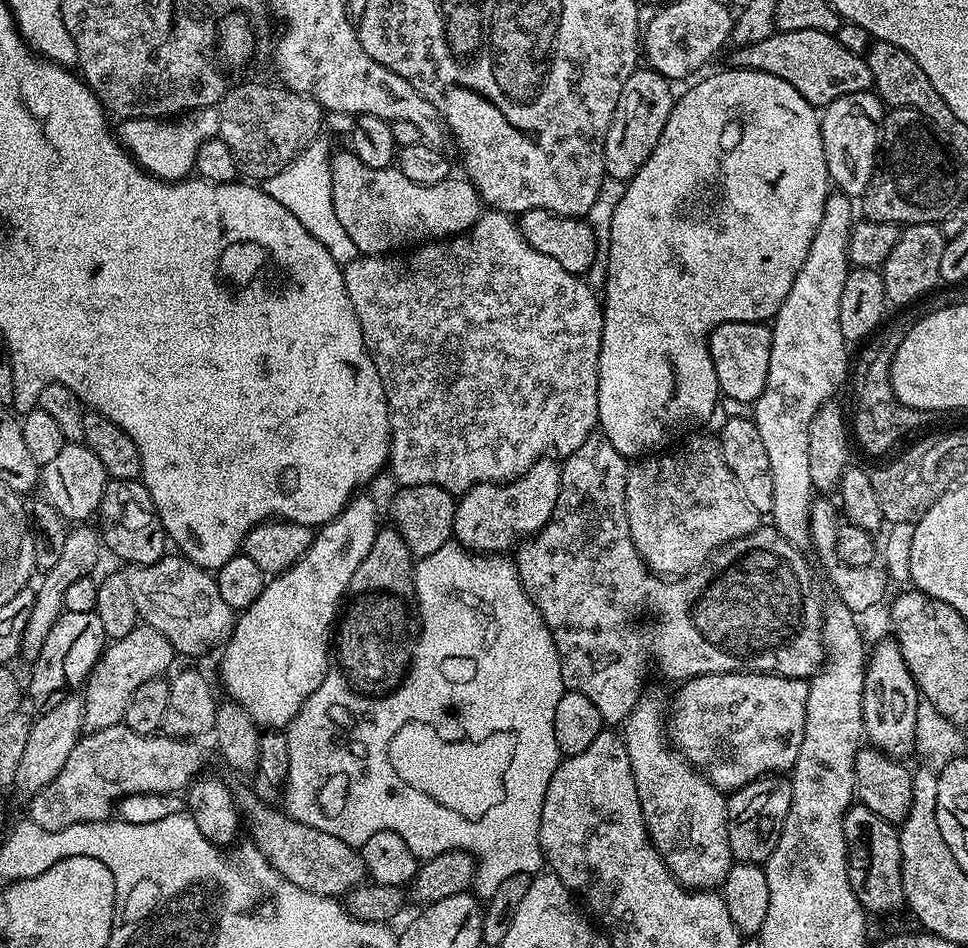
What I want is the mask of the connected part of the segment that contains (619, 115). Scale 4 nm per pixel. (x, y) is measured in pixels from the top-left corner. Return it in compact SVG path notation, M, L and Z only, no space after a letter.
M647 66L637 67L636 72L626 78L626 86L622 86L622 94L618 94L618 106L604 143L604 171L609 177L627 182L644 165L646 158L650 158L670 118L674 103L672 88L667 78Z

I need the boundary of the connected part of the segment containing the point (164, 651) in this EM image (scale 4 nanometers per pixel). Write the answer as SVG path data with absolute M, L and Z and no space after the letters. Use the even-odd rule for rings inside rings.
M143 622L137 623L136 628L126 634L126 638L111 641L100 655L100 661L92 667L82 688L85 729L97 732L121 723L126 706L130 706L130 698L134 698L134 690L138 690L142 682L161 679L165 675L164 671L172 664L172 656L174 649L168 639Z

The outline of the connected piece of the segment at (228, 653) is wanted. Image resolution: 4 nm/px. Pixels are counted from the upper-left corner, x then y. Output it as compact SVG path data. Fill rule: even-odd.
M357 494L353 496L351 502L341 510L336 517L328 524L319 525L318 531L312 537L312 545L310 550L306 550L304 557L294 566L290 566L279 576L273 576L265 583L262 594L258 594L258 598L249 608L243 609L235 617L232 626L232 635L228 637L223 645L222 653L224 657L220 660L220 680L224 683L224 688L229 697L235 700L237 704L241 704L243 708L252 715L252 720L261 729L264 730L284 730L291 724L292 719L298 714L298 710L302 710L302 706L306 702L306 698L310 698L310 694L314 694L314 690L318 690L318 686L322 686L322 682L326 678L326 674L330 671L328 664L328 631L333 631L334 621L337 619L336 607L340 604L340 599L346 596L348 592L348 583L350 578L354 578L354 570L358 570L358 562L362 562L362 558L366 558L366 554L370 550L370 546L374 542L378 531L378 523L376 524L376 504L368 496Z

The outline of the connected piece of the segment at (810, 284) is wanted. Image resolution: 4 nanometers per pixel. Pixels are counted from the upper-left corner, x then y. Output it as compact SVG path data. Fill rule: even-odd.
M839 190L829 191L822 222L814 234L814 242L810 242L806 262L802 262L802 270L798 270L794 286L790 286L790 294L786 294L786 302L782 302L771 321L770 370L766 370L766 384L754 405L758 434L762 434L766 455L770 457L770 478L774 478L770 524L782 534L782 538L786 538L786 542L801 550L807 549L812 543L810 518L814 489L810 482L810 422L814 422L814 414L818 414L822 405L835 397L832 395L843 386L844 379L850 376L849 345L842 334L842 322L838 322L838 298L842 298L842 286L846 286L850 271L848 235L854 223L852 204L853 197L845 196Z

